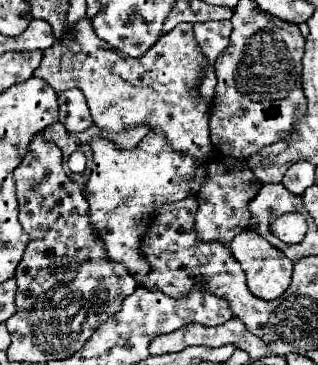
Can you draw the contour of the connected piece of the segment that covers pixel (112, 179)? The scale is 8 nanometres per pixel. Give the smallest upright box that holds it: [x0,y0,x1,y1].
[85,131,211,281]

